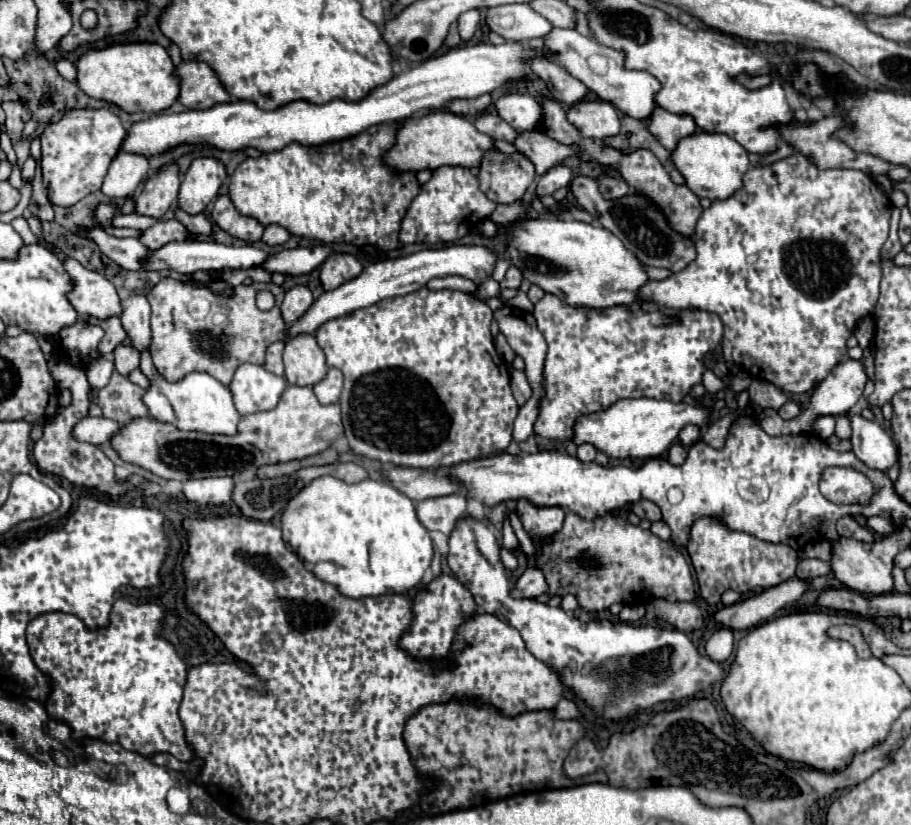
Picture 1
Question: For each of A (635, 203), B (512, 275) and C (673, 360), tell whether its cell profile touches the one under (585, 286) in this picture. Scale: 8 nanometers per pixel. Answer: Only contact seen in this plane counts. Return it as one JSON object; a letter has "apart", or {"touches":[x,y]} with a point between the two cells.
{"A":{"touches":[622,242]},"B":{"touches":[518,268]},"C":{"touches":[591,307]}}

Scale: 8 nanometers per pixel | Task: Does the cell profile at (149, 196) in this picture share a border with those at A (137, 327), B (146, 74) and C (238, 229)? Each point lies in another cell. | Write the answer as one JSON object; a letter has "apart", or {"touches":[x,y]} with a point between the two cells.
{"A":"apart","B":"apart","C":"apart"}

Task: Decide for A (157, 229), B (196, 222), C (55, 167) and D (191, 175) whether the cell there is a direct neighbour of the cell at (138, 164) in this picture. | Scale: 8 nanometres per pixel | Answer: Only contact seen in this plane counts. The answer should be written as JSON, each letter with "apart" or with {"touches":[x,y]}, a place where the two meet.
{"A":"apart","B":"apart","C":{"touches":[107,170]},"D":"apart"}

